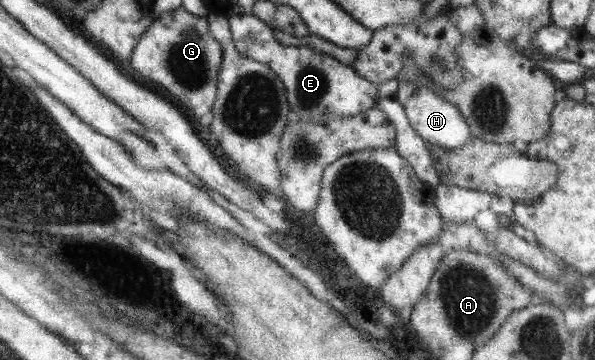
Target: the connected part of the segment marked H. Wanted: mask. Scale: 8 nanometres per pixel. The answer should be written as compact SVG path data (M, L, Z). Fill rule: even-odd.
M399 81L395 98L403 105L415 132L428 144L453 149L465 146L473 139L472 132L461 111L451 102L437 96L433 90L427 89L427 86L415 82Z

